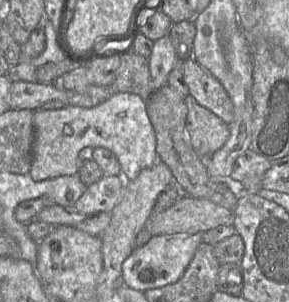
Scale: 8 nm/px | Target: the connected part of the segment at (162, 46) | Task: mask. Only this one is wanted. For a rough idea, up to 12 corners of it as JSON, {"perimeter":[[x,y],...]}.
{"perimeter":[[169,35],[148,60],[155,89],[167,84],[177,55]]}

